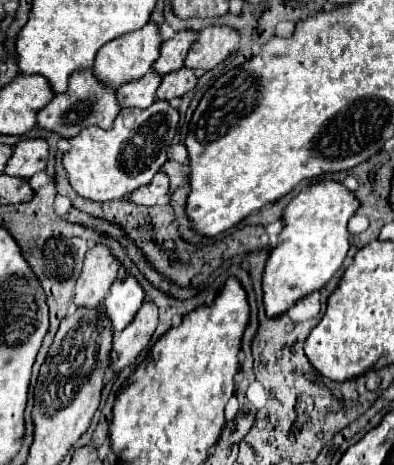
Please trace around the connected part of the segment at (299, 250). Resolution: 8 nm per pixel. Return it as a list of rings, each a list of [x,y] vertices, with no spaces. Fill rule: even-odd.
[[[324,179],[302,189],[284,209],[284,229],[276,249],[270,251],[264,269],[264,309],[268,317],[286,313],[300,297],[320,291],[342,267],[350,249],[348,221],[358,211],[360,201],[340,181]]]

